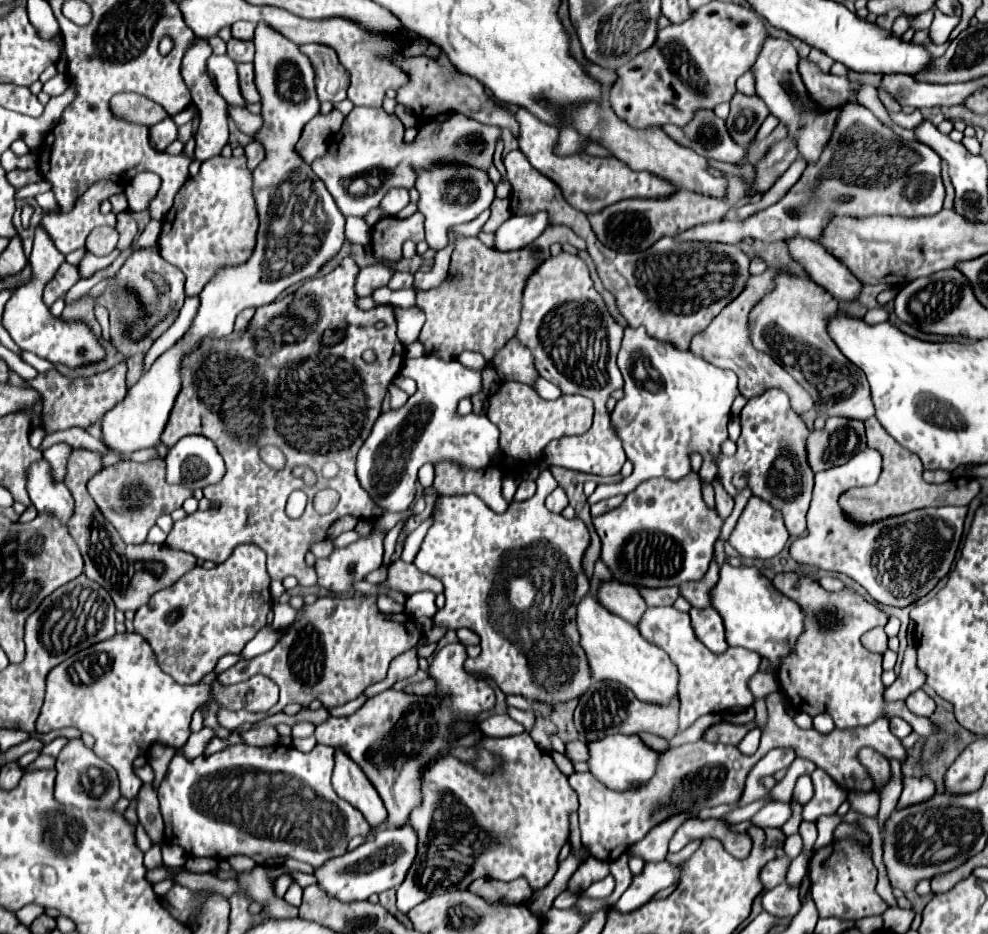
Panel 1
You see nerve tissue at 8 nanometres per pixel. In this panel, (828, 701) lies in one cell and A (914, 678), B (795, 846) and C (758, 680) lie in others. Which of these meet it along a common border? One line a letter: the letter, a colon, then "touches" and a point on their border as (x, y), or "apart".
A: touches (891, 700)
B: apart
C: touches (776, 681)

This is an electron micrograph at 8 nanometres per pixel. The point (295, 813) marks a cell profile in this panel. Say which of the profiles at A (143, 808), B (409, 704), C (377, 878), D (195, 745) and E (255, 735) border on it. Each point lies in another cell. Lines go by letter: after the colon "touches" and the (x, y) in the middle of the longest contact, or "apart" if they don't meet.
A: touches (160, 812)
B: touches (325, 744)
C: touches (330, 858)
D: touches (189, 757)
E: touches (260, 746)

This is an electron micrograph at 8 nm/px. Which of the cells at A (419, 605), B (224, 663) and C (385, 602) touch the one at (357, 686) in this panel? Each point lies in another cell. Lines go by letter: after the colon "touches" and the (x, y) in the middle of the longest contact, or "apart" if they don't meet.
A: touches (409, 615)
B: touches (230, 667)
C: touches (382, 611)

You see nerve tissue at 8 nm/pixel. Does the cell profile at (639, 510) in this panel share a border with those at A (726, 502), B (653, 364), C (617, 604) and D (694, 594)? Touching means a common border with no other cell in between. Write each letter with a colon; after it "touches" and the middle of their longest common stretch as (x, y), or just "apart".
A: touches (718, 513)
B: touches (659, 476)
C: touches (624, 582)
D: touches (694, 579)

